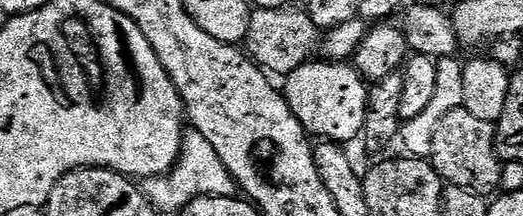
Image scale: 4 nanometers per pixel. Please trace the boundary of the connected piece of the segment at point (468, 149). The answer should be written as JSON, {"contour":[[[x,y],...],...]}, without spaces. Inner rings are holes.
{"contour":[[[464,108],[448,112],[444,120],[436,127],[436,137],[432,140],[429,161],[434,163],[436,172],[443,183],[459,186],[465,190],[474,190],[486,196],[489,190],[498,190],[502,184],[502,167],[498,156],[498,140],[495,134],[495,123],[479,120]]]}

